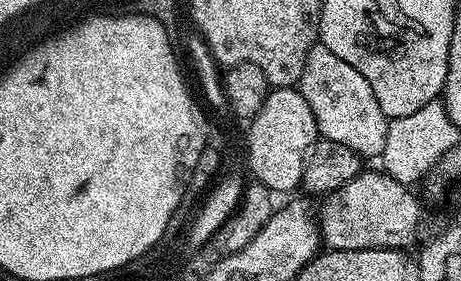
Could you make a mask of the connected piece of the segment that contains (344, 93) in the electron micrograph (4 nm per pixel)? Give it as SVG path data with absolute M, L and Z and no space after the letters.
M317 45L305 55L299 90L307 105L311 105L311 113L315 113L320 138L339 141L339 145L347 145L347 149L362 157L380 157L390 120L379 109L379 101L375 101L375 93L371 93L371 85L367 85L363 73L355 73L347 61L339 61L335 53Z

